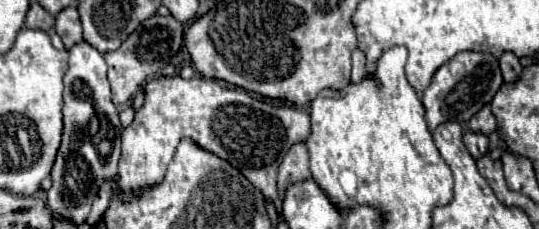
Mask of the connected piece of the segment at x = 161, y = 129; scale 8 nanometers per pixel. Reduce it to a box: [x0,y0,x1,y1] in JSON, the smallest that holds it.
[118,77,310,213]

